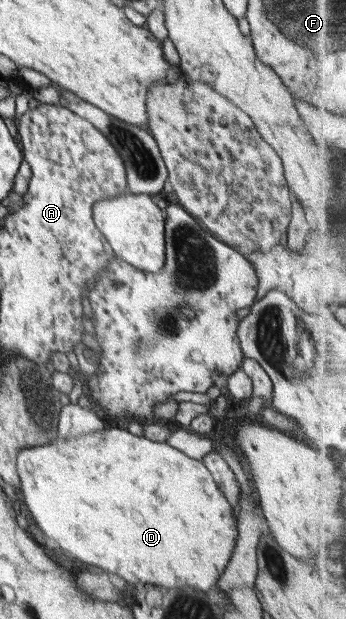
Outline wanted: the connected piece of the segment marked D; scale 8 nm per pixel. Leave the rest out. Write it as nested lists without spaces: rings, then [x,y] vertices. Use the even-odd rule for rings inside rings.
[[[110,428],[88,432],[77,438],[61,438],[52,442],[20,448],[16,454],[16,470],[20,476],[20,488],[24,496],[24,504],[28,506],[37,526],[43,531],[50,542],[55,542],[57,548],[69,552],[69,556],[83,560],[87,564],[99,566],[108,573],[115,573],[129,583],[155,584],[167,589],[179,589],[180,586],[193,586],[206,594],[218,583],[220,576],[229,564],[231,555],[238,541],[238,514],[234,515],[232,504],[224,492],[216,485],[209,469],[201,460],[189,458],[184,452],[158,441],[150,441],[146,437],[134,435],[126,429]]]

